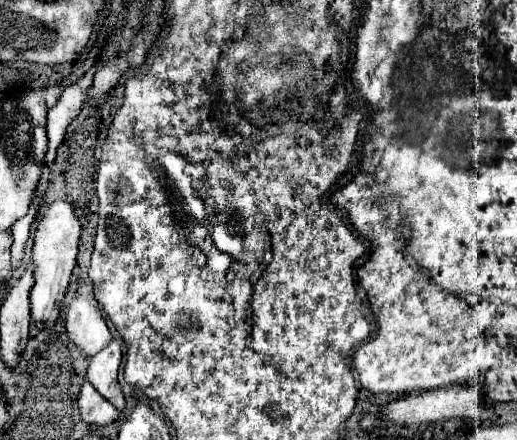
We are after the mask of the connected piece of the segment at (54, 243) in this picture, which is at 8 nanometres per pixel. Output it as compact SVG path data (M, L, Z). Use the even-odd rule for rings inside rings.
M54 200L42 210L42 214L38 214L38 228L32 250L32 258L36 264L36 282L30 292L32 322L36 322L38 326L54 324L60 316L60 302L68 290L70 274L76 264L80 232L82 232L80 220L76 218L74 206L68 200Z

